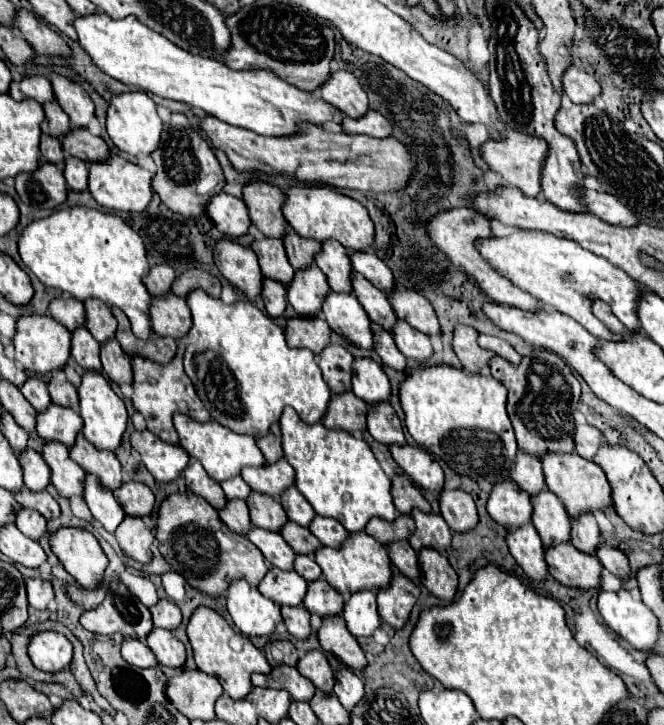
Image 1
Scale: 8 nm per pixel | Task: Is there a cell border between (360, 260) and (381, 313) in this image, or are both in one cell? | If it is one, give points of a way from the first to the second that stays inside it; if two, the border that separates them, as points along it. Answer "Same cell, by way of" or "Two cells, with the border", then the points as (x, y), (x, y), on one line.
Two cells, with the border (353, 270), (360, 272), (360, 275), (367, 278), (368, 283), (373, 284), (380, 291), (386, 292), (389, 295)

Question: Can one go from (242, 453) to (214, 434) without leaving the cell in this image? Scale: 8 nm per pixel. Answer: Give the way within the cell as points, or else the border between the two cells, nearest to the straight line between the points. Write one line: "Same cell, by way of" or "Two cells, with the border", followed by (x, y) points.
Same cell, by way of (228, 445)

